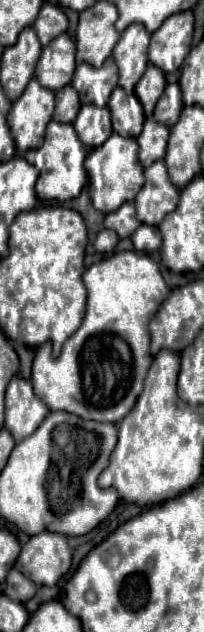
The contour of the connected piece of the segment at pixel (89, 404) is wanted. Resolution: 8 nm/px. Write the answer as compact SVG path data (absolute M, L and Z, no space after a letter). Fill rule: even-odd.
M116 252L92 264L82 280L88 290L84 320L64 342L58 358L52 358L48 342L38 348L32 364L32 386L50 410L64 410L84 420L120 422L142 392L152 364L148 324L168 298L170 288L158 264L142 252Z

